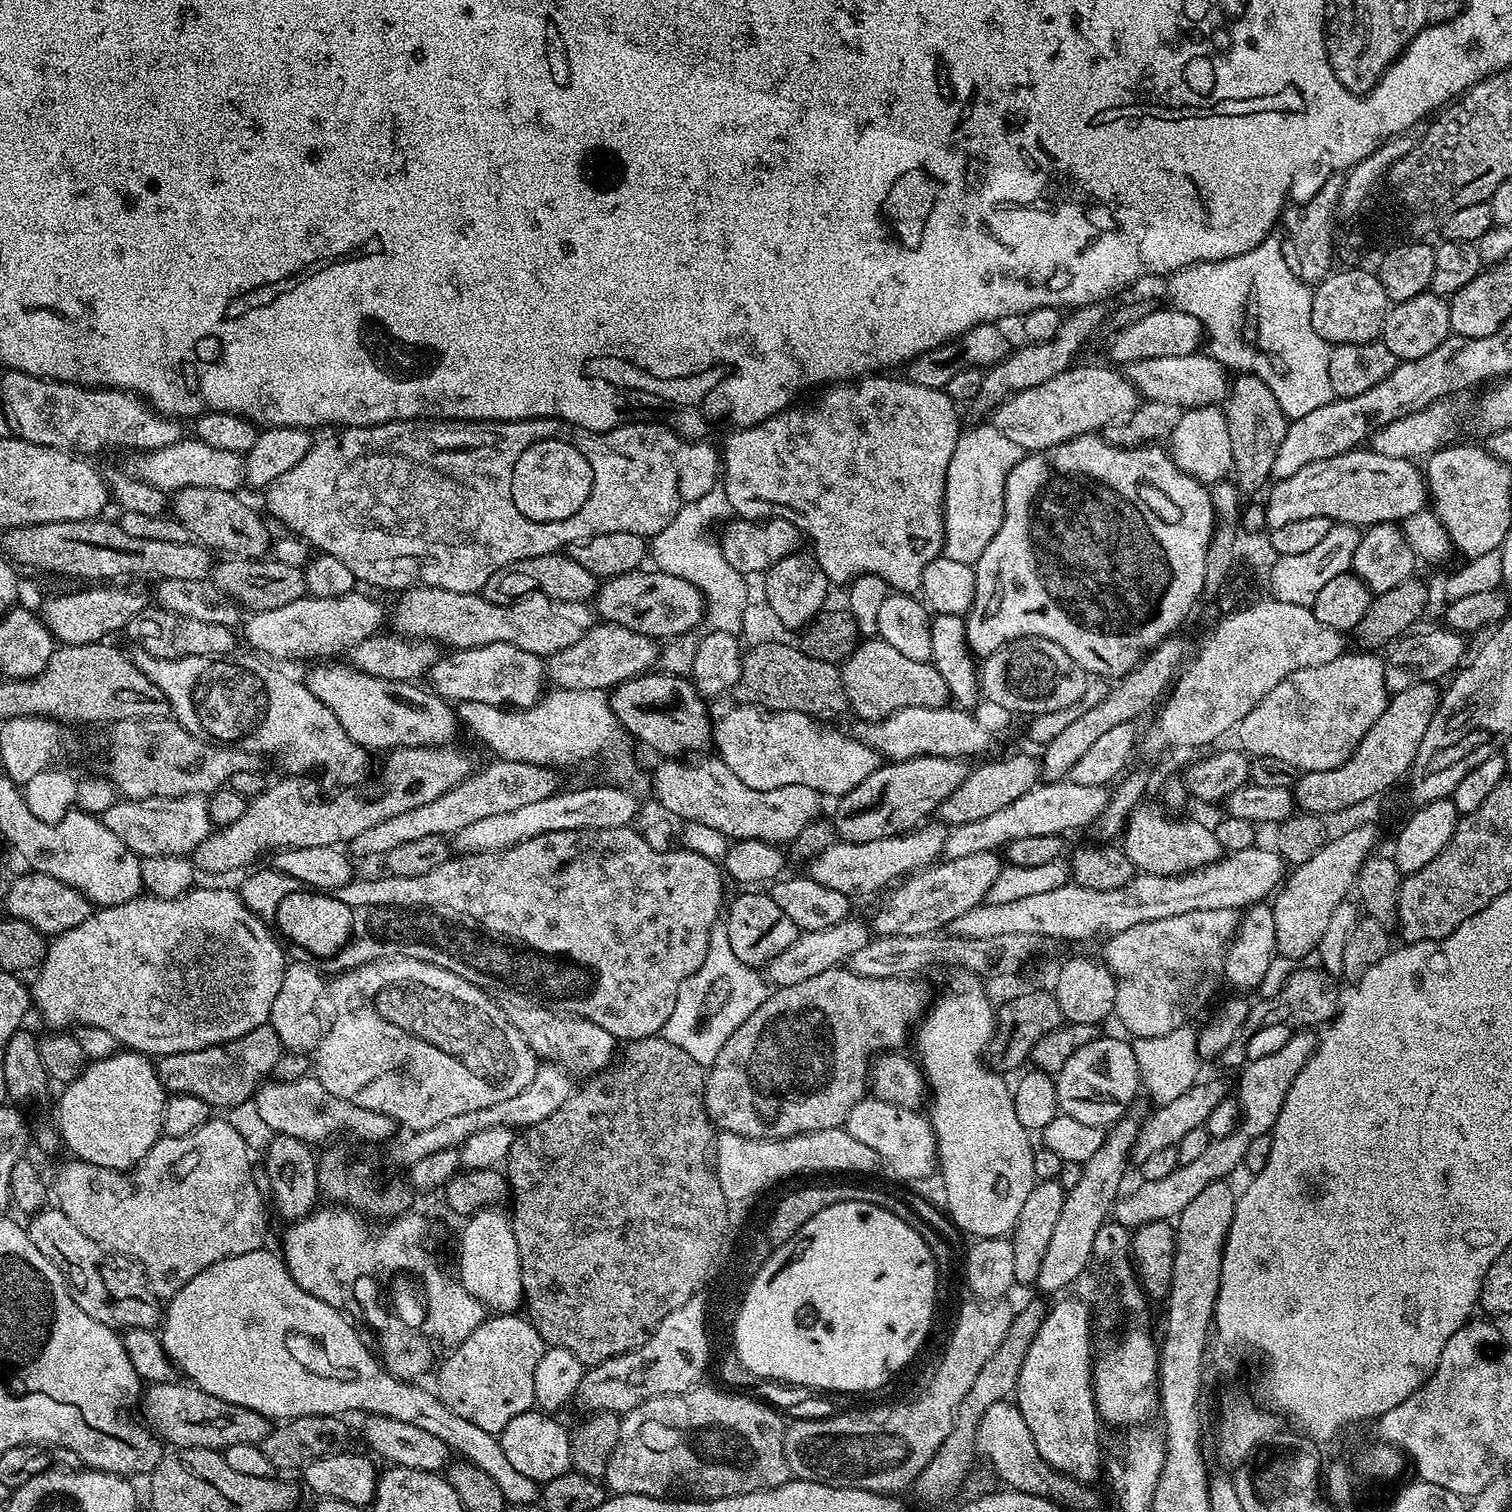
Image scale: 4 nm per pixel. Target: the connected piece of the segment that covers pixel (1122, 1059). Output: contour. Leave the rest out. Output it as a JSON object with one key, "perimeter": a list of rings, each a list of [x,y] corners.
{"perimeter":[[[1097,1036],[1070,1056],[1069,1061],[1062,1066],[1062,1070],[1055,1075],[1057,1102],[1059,1111],[1090,1126],[1103,1128],[1115,1124],[1135,1098],[1142,1084],[1142,1073],[1138,1070],[1137,1059],[1134,1056],[1131,1043],[1126,1039],[1112,1038],[1110,1036]]]}

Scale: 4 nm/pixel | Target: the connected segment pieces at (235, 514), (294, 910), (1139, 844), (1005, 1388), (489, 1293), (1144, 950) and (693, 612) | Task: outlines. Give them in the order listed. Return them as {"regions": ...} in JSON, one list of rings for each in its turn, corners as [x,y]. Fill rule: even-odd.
{"regions":[[[[190,486],[181,488],[170,500],[170,512],[175,520],[182,522],[186,526],[189,537],[195,543],[204,545],[209,550],[215,550],[220,554],[227,554],[229,557],[238,560],[259,560],[269,555],[270,549],[274,543],[274,535],[268,529],[268,524],[247,504],[244,500],[239,500],[236,492],[227,492],[218,490],[210,486]]],[[[318,888],[314,889],[312,896],[308,896],[304,892],[296,894],[296,890],[290,896],[288,896],[288,892],[284,892],[280,902],[276,904],[276,910],[272,910],[272,914],[270,914],[270,926],[274,926],[275,931],[285,941],[288,939],[290,943],[305,948],[309,952],[307,955],[313,961],[318,962],[321,973],[339,974],[349,972],[358,966],[375,961],[375,958],[370,956],[370,942],[349,942],[352,934],[364,932],[364,926],[355,924],[353,931],[348,929],[348,924],[344,924],[340,928],[338,902],[332,898],[329,892],[326,892],[326,898],[322,898],[322,894],[318,896]]],[[[1141,802],[1133,809],[1122,833],[1124,852],[1137,870],[1174,876],[1177,872],[1192,872],[1220,859],[1222,850],[1215,831],[1209,825],[1207,828],[1200,820],[1179,820],[1178,815],[1169,814],[1160,804],[1161,809],[1156,804],[1148,803]]],[[[1028,1304],[1013,1315],[1006,1338],[989,1361],[982,1366],[977,1381],[974,1382],[974,1386],[970,1386],[969,1393],[958,1406],[955,1424],[950,1434],[946,1436],[946,1441],[935,1452],[931,1462],[920,1472],[919,1478],[914,1481],[914,1489],[916,1488],[922,1501],[928,1504],[942,1504],[952,1499],[967,1480],[975,1460],[978,1460],[977,1436],[982,1417],[990,1407],[1015,1393],[1018,1374],[1021,1373],[1022,1363],[1026,1360],[1026,1350],[1030,1350],[1030,1342],[1034,1342],[1034,1334],[1038,1334],[1042,1326],[1045,1311],[1045,1305]]],[[[489,1206],[481,1208],[473,1216],[463,1221],[464,1229],[460,1232],[460,1272],[458,1279],[462,1287],[478,1302],[484,1304],[485,1309],[496,1314],[516,1314],[521,1311],[524,1302],[524,1291],[522,1290],[522,1266],[518,1258],[518,1242],[514,1238],[512,1221],[507,1215],[499,1212],[499,1207]]],[[[1237,909],[1230,910],[1190,910],[1190,914],[1174,914],[1174,918],[1158,918],[1156,922],[1142,922],[1107,937],[1103,941],[1103,963],[1108,965],[1116,980],[1115,1019],[1124,1023],[1124,1028],[1136,1038],[1170,1034],[1175,1028],[1185,1027],[1191,1012],[1196,1012],[1212,996],[1216,979],[1221,979],[1224,971],[1224,952],[1228,943],[1236,935],[1238,927]]],[[[659,570],[623,573],[605,579],[594,597],[594,608],[601,621],[628,627],[651,638],[684,636],[706,616],[706,597],[686,578]]]]}

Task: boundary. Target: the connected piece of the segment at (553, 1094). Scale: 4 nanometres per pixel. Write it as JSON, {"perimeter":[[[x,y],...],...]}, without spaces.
{"perimeter":[[[544,1062],[537,1067],[534,1082],[522,1090],[514,1098],[506,1102],[494,1102],[494,1106],[482,1106],[482,1110],[466,1110],[466,1114],[454,1114],[454,1118],[445,1118],[438,1122],[438,1126],[430,1126],[430,1130],[412,1132],[396,1148],[396,1160],[401,1166],[407,1166],[418,1162],[418,1158],[426,1158],[426,1154],[435,1154],[437,1150],[450,1150],[459,1148],[474,1134],[482,1130],[490,1130],[494,1126],[505,1124],[513,1130],[523,1130],[531,1124],[542,1122],[542,1118],[550,1118],[566,1098],[570,1098],[574,1091],[574,1080],[565,1069],[558,1064]]]}

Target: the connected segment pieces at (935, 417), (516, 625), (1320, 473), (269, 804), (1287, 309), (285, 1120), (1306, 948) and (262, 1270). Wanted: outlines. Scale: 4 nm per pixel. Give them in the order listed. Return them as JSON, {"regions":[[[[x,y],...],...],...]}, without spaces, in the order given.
{"regions":[[[[869,374],[851,382],[841,382],[821,391],[813,404],[785,408],[784,411],[766,418],[749,428],[729,431],[728,441],[722,448],[722,483],[726,498],[733,513],[745,520],[785,520],[794,525],[812,543],[811,555],[822,566],[829,585],[847,586],[858,576],[882,578],[889,589],[912,594],[922,582],[922,570],[934,562],[944,551],[944,487],[946,466],[950,466],[950,454],[962,431],[960,416],[956,413],[957,401],[952,400],[944,390],[911,384],[907,378],[895,380],[892,374]]],[[[422,584],[415,588],[403,589],[399,596],[396,613],[393,616],[391,613],[390,616],[390,624],[396,627],[393,628],[395,635],[407,636],[409,640],[434,640],[441,646],[449,644],[447,647],[452,650],[506,642],[518,646],[518,650],[530,650],[530,654],[547,658],[554,655],[556,651],[578,642],[594,625],[594,612],[587,603],[558,602],[554,598],[546,598],[546,594],[541,592],[531,592],[529,596],[521,596],[519,600],[514,600],[511,604],[495,604],[482,594],[442,590]]],[[[1368,446],[1353,448],[1322,462],[1310,462],[1298,474],[1290,474],[1290,478],[1271,485],[1264,520],[1269,529],[1302,518],[1330,518],[1338,524],[1357,526],[1403,522],[1410,514],[1418,514],[1430,500],[1425,473],[1416,467],[1411,460],[1390,458]]],[[[447,743],[435,748],[393,748],[385,755],[388,757],[376,777],[373,775],[363,786],[341,787],[333,791],[336,793],[329,800],[319,800],[318,797],[311,796],[304,789],[305,781],[301,777],[285,775],[280,778],[284,780],[277,784],[269,783],[264,791],[251,797],[248,809],[244,811],[242,818],[238,818],[238,822],[230,822],[230,826],[208,833],[207,838],[201,841],[194,851],[195,867],[201,873],[236,872],[239,868],[247,869],[252,866],[247,864],[254,863],[259,856],[267,857],[269,854],[283,852],[286,848],[351,845],[352,840],[363,831],[370,830],[370,826],[378,826],[378,822],[394,818],[405,810],[426,806],[426,802],[434,802],[434,798],[440,798],[442,794],[454,790],[454,786],[471,776],[474,771],[471,758],[462,749],[452,747],[451,743]]],[[[1273,234],[1266,237],[1261,244],[1254,246],[1252,250],[1246,250],[1244,254],[1238,254],[1234,258],[1226,258],[1225,260],[1207,260],[1206,262],[1198,262],[1186,266],[1182,270],[1171,273],[1167,277],[1168,296],[1171,307],[1182,310],[1186,314],[1194,314],[1194,318],[1198,318],[1201,328],[1204,330],[1206,337],[1206,352],[1218,362],[1227,365],[1229,369],[1236,368],[1237,373],[1253,373],[1260,377],[1278,400],[1285,415],[1289,421],[1302,418],[1302,414],[1310,414],[1313,410],[1318,410],[1318,406],[1326,406],[1334,399],[1332,395],[1332,387],[1330,386],[1330,354],[1333,345],[1324,341],[1321,335],[1314,330],[1311,325],[1311,300],[1313,289],[1305,284],[1303,280],[1299,280],[1294,274],[1294,270],[1290,270],[1290,266],[1286,266],[1286,258],[1284,257],[1284,245],[1279,235]]],[[[311,1075],[303,1076],[301,1080],[264,1082],[257,1089],[254,1099],[263,1121],[273,1132],[281,1136],[298,1138],[313,1146],[323,1145],[339,1137],[336,1135],[344,1131],[357,1136],[360,1140],[369,1140],[372,1144],[380,1144],[398,1132],[396,1121],[386,1114],[354,1106],[342,1098],[334,1098],[334,1094],[330,1094],[330,1090],[326,1090],[326,1086],[322,1086],[322,1082]]],[[[1373,823],[1366,824],[1342,836],[1328,838],[1310,860],[1297,865],[1287,875],[1272,902],[1275,944],[1279,955],[1302,960],[1315,951],[1335,906],[1347,899],[1355,887],[1358,870],[1375,849],[1375,828]]],[[[268,1251],[238,1254],[214,1262],[214,1266],[206,1266],[206,1270],[202,1270],[202,1274],[194,1274],[194,1278],[190,1278],[190,1282],[186,1282],[186,1286],[182,1286],[182,1290],[178,1290],[178,1294],[174,1294],[171,1300],[167,1301],[162,1312],[162,1323],[159,1325],[158,1335],[164,1351],[172,1357],[179,1367],[180,1364],[184,1367],[184,1372],[188,1375],[185,1377],[191,1383],[201,1388],[206,1394],[214,1394],[214,1398],[222,1398],[222,1402],[230,1402],[234,1406],[246,1406],[273,1422],[297,1420],[303,1416],[343,1417],[348,1414],[344,1412],[364,1412],[363,1414],[368,1416],[385,1416],[386,1418],[398,1418],[400,1422],[410,1422],[410,1426],[419,1426],[421,1430],[427,1430],[428,1433],[434,1434],[434,1438],[442,1438],[442,1442],[446,1442],[446,1446],[457,1457],[470,1461],[474,1466],[478,1466],[478,1470],[490,1474],[490,1478],[494,1478],[494,1482],[502,1490],[508,1504],[537,1503],[538,1485],[536,1481],[526,1478],[526,1474],[518,1474],[518,1470],[514,1470],[514,1466],[510,1466],[510,1461],[506,1459],[499,1439],[493,1433],[481,1430],[479,1426],[474,1426],[474,1422],[468,1421],[467,1418],[461,1418],[459,1414],[454,1414],[454,1410],[450,1410],[450,1406],[446,1406],[446,1402],[442,1402],[433,1389],[431,1392],[428,1388],[419,1388],[421,1386],[419,1383],[399,1380],[393,1372],[389,1372],[377,1357],[376,1360],[372,1357],[371,1350],[364,1345],[364,1340],[356,1333],[355,1326],[339,1312],[341,1309],[337,1305],[327,1304],[314,1298],[314,1294],[306,1294],[306,1290],[302,1290],[298,1286],[298,1282],[294,1282],[294,1278],[288,1273],[283,1259],[277,1253],[275,1256],[274,1253]]]]}

